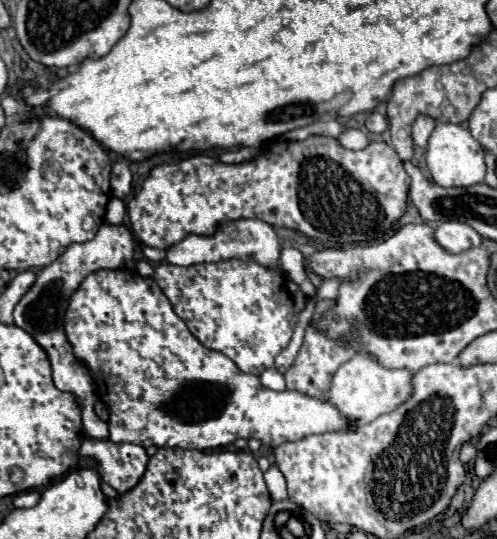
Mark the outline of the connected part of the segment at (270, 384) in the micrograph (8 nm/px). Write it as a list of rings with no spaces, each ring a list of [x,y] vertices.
[[[268,368],[262,376],[260,376],[262,384],[270,390],[284,390],[284,376],[276,370],[276,368]]]

